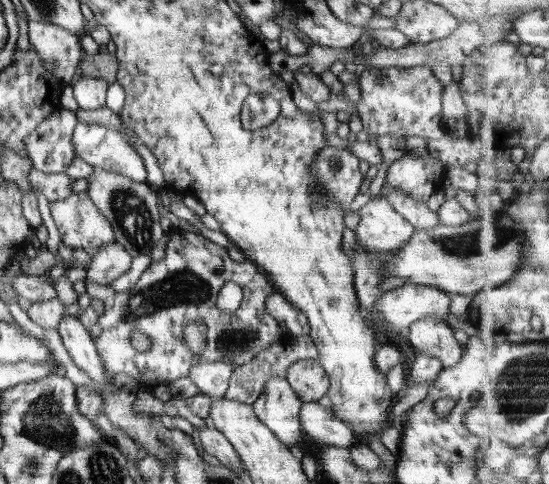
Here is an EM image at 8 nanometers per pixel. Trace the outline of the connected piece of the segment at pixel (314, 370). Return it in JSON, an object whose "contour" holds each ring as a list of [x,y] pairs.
{"contour":[[[300,359],[292,363],[285,377],[302,403],[325,402],[330,390],[330,379],[317,360]]]}

